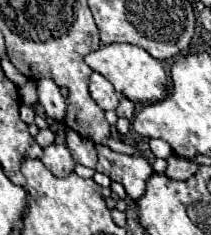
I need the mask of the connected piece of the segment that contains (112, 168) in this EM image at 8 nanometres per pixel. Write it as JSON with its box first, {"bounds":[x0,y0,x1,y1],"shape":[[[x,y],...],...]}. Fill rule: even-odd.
{"bounds":[95,144,153,200],"shape":[[[95,144],[99,154],[97,172],[107,174],[111,180],[117,180],[125,186],[125,192],[131,200],[139,200],[145,194],[145,184],[153,174],[153,168],[143,156],[127,156],[113,152],[103,144]]]}

